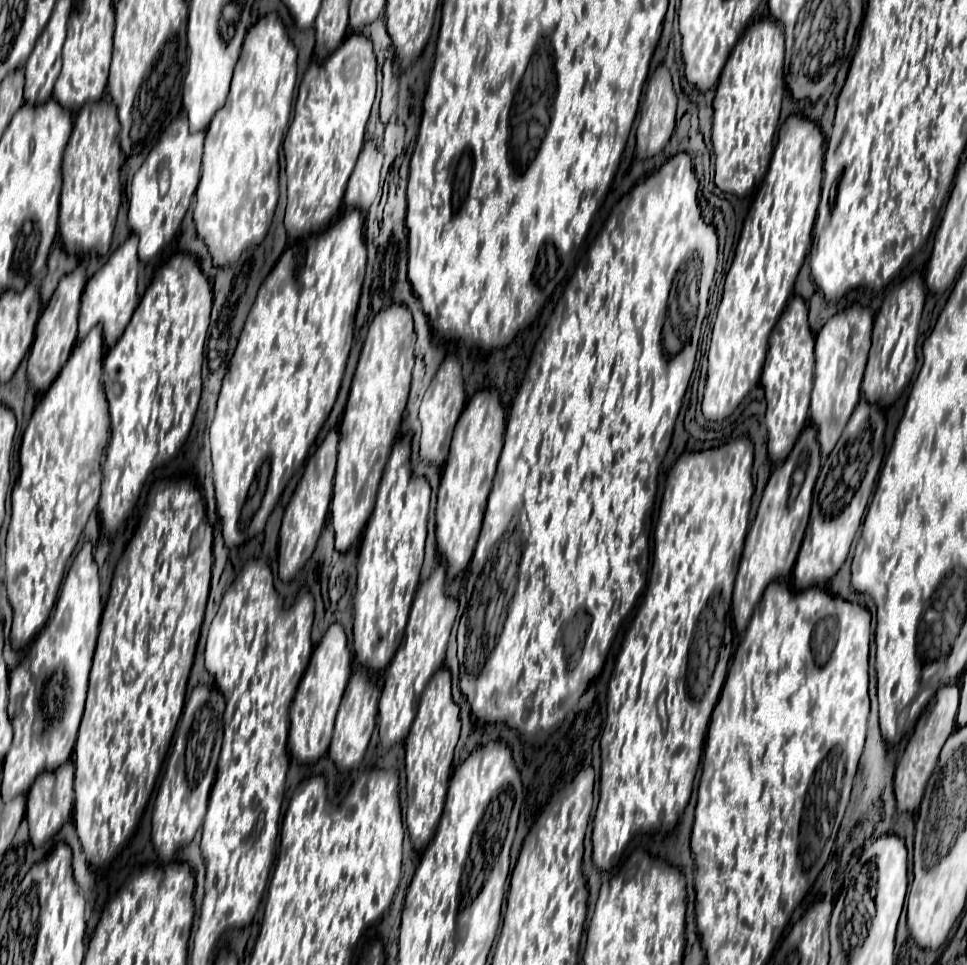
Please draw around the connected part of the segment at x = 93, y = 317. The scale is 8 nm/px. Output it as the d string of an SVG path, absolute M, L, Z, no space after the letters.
M131 235L111 257L109 261L89 279L83 297L81 297L81 311L79 311L79 337L77 343L85 339L85 335L95 327L103 327L103 339L107 347L113 347L125 325L129 325L131 315L139 305L137 297L137 275L139 275L139 259L137 259L137 237Z

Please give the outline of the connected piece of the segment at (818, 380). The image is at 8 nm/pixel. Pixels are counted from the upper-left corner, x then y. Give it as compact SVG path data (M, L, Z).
M853 305L851 309L855 309L853 333L851 333L849 315L847 311L843 311L843 313L837 313L833 319L829 319L815 339L815 385L813 385L813 395L811 395L811 421L817 425L817 439L819 439L823 457L829 457L829 453L833 451L833 445L837 443L837 435L833 435L835 433L833 429L839 429L839 437L841 437L851 417L851 411L855 409L859 401L861 377L863 377L865 363L867 363L869 347L871 347L873 313L859 305Z

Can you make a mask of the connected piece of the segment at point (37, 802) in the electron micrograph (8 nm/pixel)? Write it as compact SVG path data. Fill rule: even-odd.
M73 763L61 765L55 773L41 773L37 781L33 783L29 795L27 795L27 821L29 821L29 833L31 833L31 843L35 847L41 847L47 843L59 829L71 821L73 813L73 775L75 767Z

